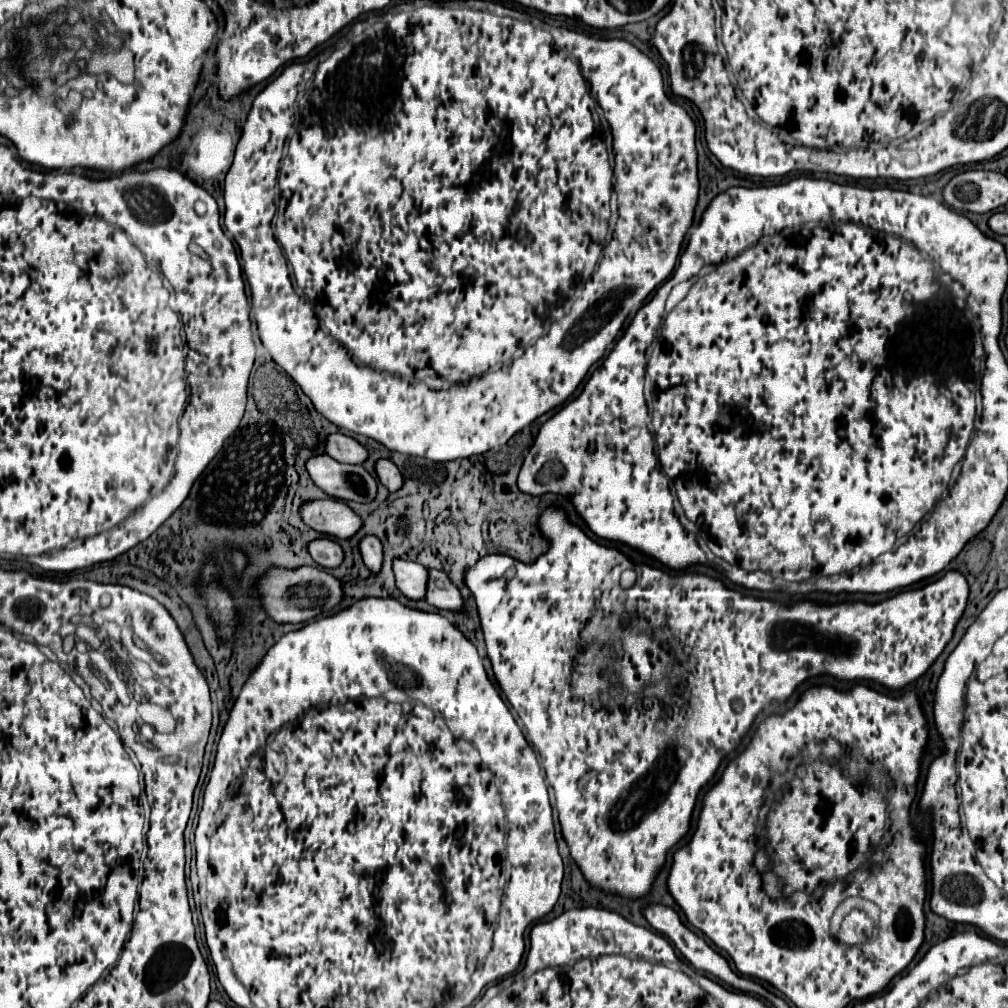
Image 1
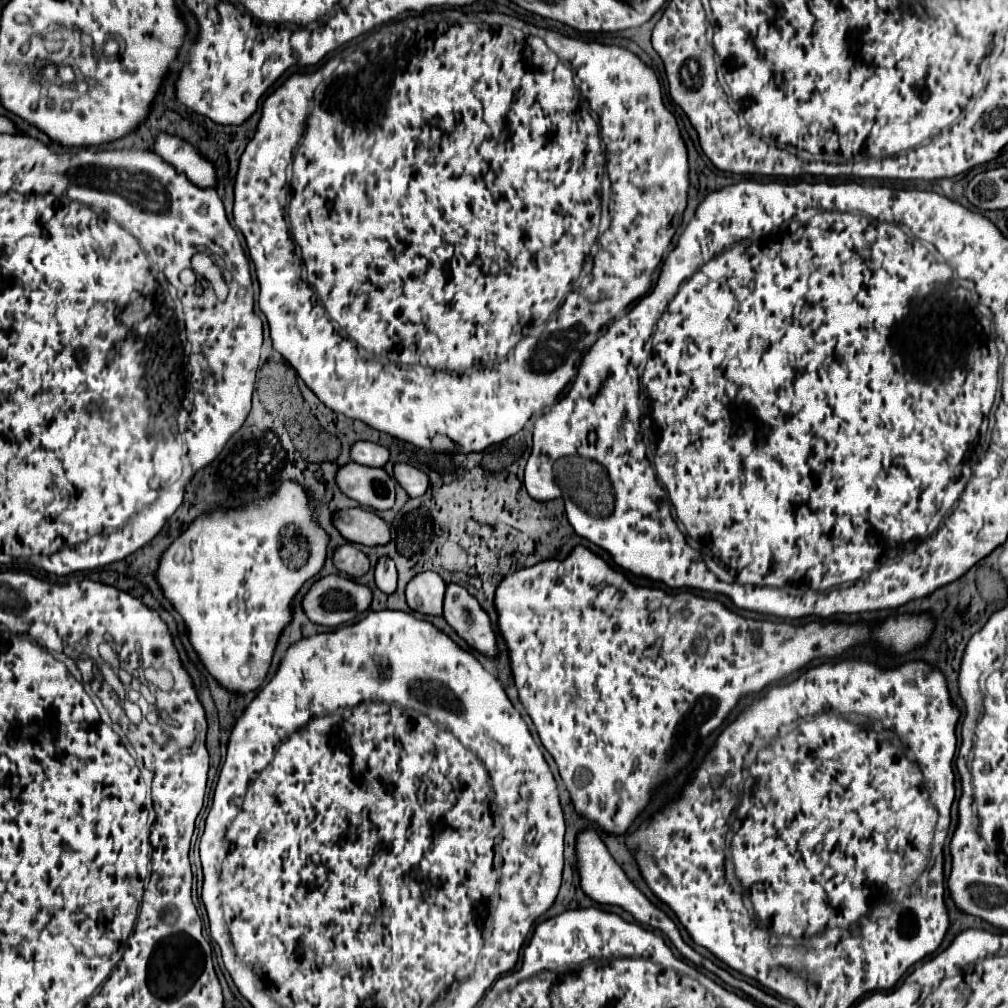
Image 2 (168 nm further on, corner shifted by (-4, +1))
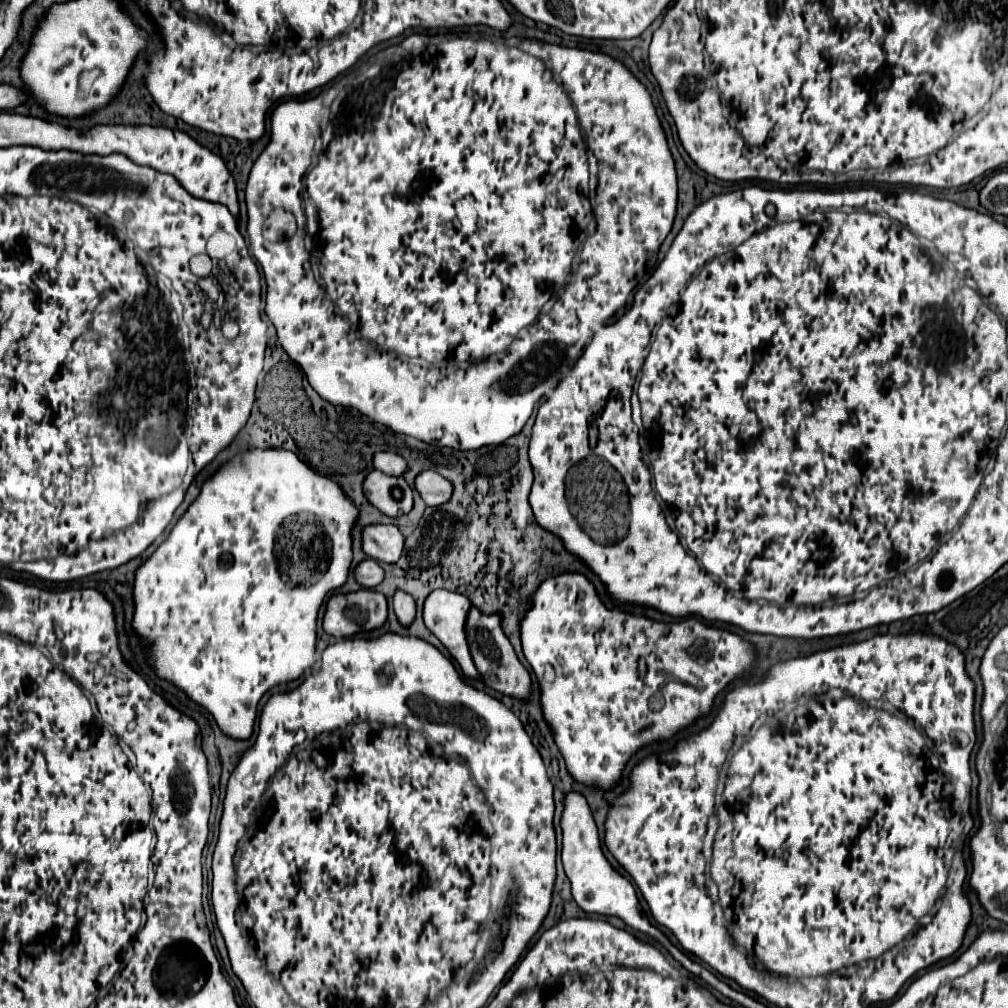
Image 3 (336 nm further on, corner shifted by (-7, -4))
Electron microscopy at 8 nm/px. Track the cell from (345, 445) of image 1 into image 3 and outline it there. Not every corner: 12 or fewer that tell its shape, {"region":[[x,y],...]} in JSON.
{"region":[[379,452],[373,466],[391,476],[403,476],[407,460],[395,452]]}

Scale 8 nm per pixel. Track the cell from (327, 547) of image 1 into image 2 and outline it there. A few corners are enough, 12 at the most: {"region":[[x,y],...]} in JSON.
{"region":[[350,543],[334,549],[336,569],[364,575],[370,567],[368,557]]}

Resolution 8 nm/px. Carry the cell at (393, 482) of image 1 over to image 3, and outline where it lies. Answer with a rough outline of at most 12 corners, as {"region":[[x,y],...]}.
{"region":[[433,470],[421,472],[415,488],[427,506],[449,502],[453,484]]}

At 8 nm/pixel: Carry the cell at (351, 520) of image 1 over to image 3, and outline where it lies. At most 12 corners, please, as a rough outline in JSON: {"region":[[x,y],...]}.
{"region":[[397,526],[363,530],[363,550],[379,562],[395,564],[405,536]]}

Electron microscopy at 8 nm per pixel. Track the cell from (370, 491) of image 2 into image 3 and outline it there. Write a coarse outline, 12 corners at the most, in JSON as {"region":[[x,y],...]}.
{"region":[[373,470],[363,488],[371,504],[391,518],[413,510],[405,478]]}

